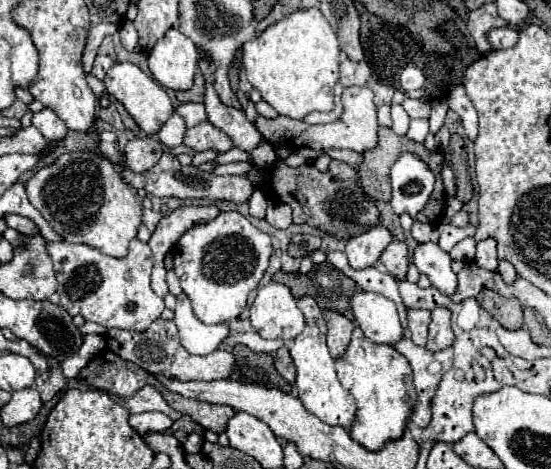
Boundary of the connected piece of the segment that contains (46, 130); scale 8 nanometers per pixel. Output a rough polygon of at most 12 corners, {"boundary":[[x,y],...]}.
{"boundary":[[47,106],[33,114],[33,126],[55,146],[67,134],[65,122]]}

